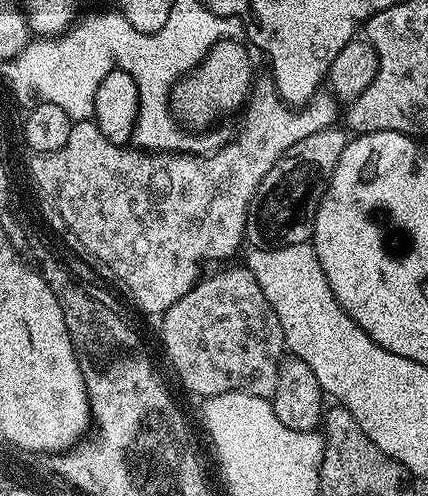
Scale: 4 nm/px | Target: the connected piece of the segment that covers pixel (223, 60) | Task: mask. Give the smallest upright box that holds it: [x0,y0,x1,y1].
[171,38,255,129]

